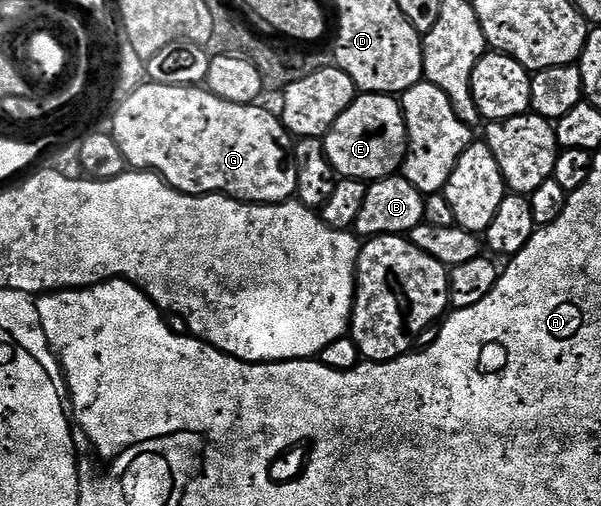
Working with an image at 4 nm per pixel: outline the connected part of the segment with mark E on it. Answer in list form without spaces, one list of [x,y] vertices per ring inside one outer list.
[[[361,93],[357,100],[349,104],[347,111],[335,119],[331,131],[325,134],[323,140],[325,154],[342,178],[353,177],[357,181],[372,183],[380,177],[394,176],[402,168],[407,148],[405,112],[401,110],[400,100],[388,93]]]

